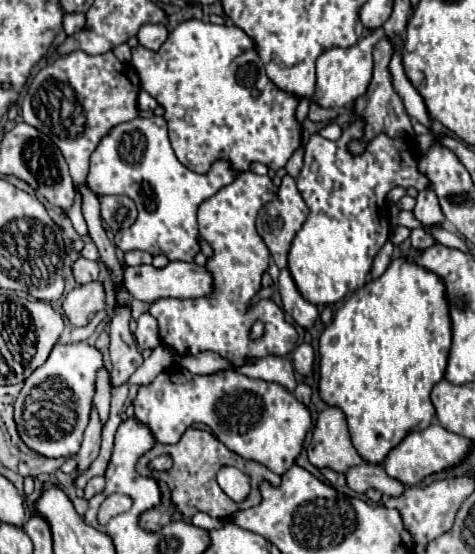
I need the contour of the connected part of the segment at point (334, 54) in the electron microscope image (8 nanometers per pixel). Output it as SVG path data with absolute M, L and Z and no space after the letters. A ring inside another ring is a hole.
M383 28L372 30L350 48L330 48L316 60L316 92L314 100L324 108L342 108L362 96L372 78L372 50L380 38L385 37Z

